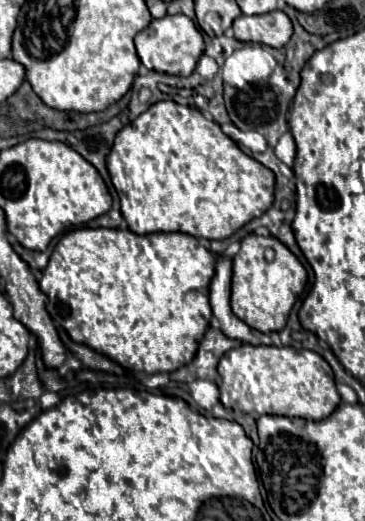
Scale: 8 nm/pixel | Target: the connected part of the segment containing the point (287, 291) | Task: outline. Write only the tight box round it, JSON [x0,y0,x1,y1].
[231,234,307,334]

